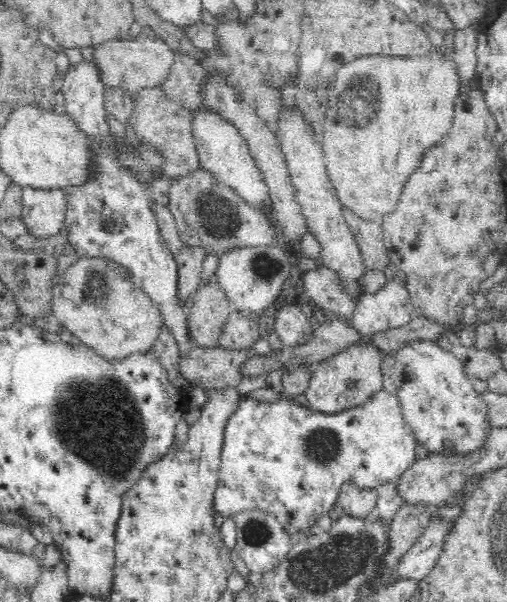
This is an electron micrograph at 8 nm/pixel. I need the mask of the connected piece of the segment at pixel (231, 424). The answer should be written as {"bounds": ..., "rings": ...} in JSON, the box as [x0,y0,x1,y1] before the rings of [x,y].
{"bounds":[213,389,416,534],"rings":[[[384,389],[376,391],[361,405],[334,414],[314,411],[290,399],[270,403],[244,396],[226,426],[213,512],[222,518],[232,518],[242,511],[272,511],[286,531],[314,534],[316,522],[337,503],[344,483],[376,488],[400,477],[416,462],[416,443],[412,429],[404,421],[398,397]]]}

